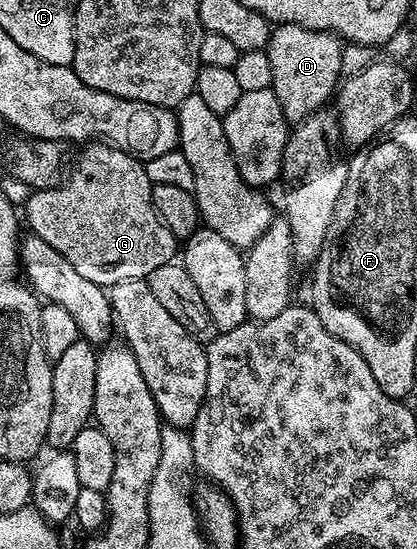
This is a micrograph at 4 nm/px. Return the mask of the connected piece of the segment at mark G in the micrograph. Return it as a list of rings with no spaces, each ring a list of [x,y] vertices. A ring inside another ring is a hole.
[[[91,142],[86,145],[87,148],[79,156],[79,161],[74,161],[73,167],[70,169],[69,175],[64,179],[62,184],[58,184],[56,188],[40,188],[32,191],[25,201],[27,207],[27,216],[25,212],[25,224],[30,231],[38,238],[44,239],[58,254],[63,255],[69,260],[70,265],[84,278],[95,282],[102,286],[110,286],[117,282],[129,282],[129,278],[137,278],[138,280],[146,280],[148,276],[153,274],[153,270],[157,270],[157,266],[165,266],[172,263],[177,256],[177,241],[173,233],[168,230],[161,222],[161,218],[155,213],[155,207],[151,201],[151,179],[147,173],[144,161],[137,160],[135,157],[123,152],[120,148],[115,148],[112,144],[106,142]]]

